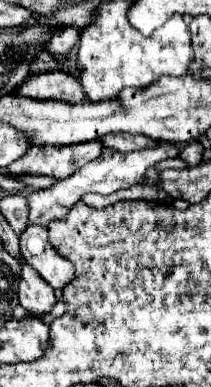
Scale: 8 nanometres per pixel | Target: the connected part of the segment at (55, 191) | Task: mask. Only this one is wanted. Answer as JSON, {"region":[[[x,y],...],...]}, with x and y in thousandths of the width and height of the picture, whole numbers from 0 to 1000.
{"region":[[[744,364],[725,380],[630,390],[630,395],[555,395],[545,390],[545,395],[488,401],[479,411],[450,411],[450,416],[412,421],[403,432],[384,432],[355,452],[336,452],[299,468],[270,468],[251,483],[156,494],[128,509],[128,525],[137,525],[137,540],[147,540],[137,576],[175,576],[175,581],[223,587],[232,571],[299,561],[327,545],[327,535],[346,535],[346,525],[365,525],[403,499],[517,504],[517,499],[545,499],[564,488],[602,488],[621,478],[678,473],[706,432],[735,432],[754,416],[801,411],[801,406],[839,406],[839,401],[848,401],[848,380],[829,370],[763,370],[763,364]]]}

